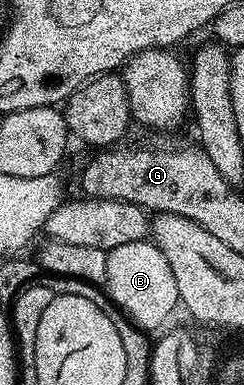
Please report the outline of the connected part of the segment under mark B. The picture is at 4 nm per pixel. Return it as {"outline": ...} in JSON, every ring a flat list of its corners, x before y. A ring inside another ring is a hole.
{"outline":[[153,240,136,243,120,243,120,247,109,250,108,275,105,292,111,302,121,309,139,329,151,331,161,330,166,320,179,308,176,278,172,275,172,267,168,267,168,259,156,248]]}

